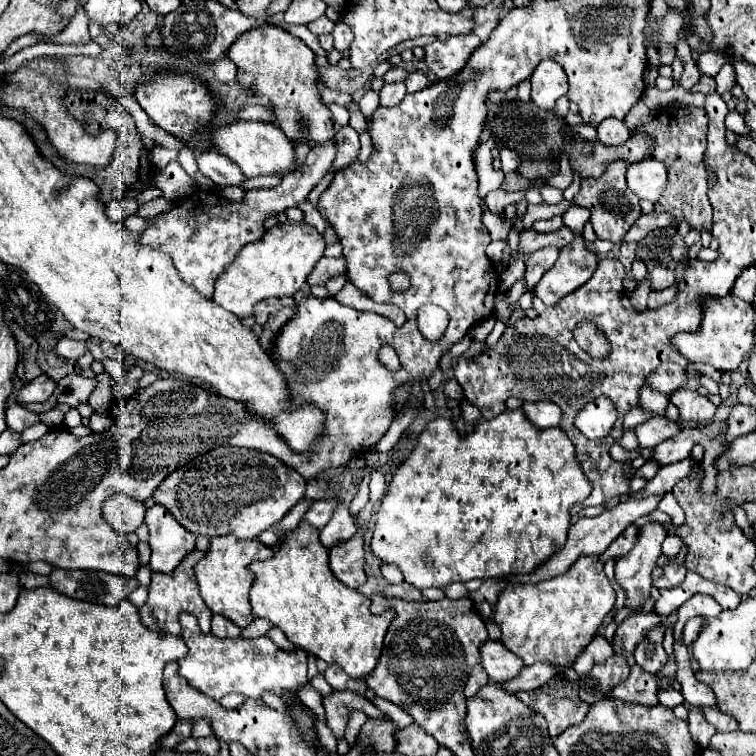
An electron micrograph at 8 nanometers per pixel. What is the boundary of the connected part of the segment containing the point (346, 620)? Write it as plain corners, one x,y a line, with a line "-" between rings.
300,523
296,529
286,531
280,537
278,551
266,561
254,561
248,565
248,571
254,573
254,583
250,589
250,605
256,617
268,619
272,625
284,631
288,641
300,645
314,657
326,663
338,663
350,677
366,679
368,671
376,667
376,659
382,651
384,635
394,619
394,611
386,609
380,615
370,613
370,599
364,597
360,591
346,587
340,583
328,565
328,549
318,539
318,529
308,523

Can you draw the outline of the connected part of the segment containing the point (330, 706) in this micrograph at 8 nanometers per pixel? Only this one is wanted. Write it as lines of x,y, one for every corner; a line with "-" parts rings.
332,691
330,695
322,697
322,705
326,711
326,725
334,733
336,739
344,737
346,723
350,719
352,711
362,711
368,719
384,719
386,713
382,713
378,707
374,707
366,697
354,693
354,691

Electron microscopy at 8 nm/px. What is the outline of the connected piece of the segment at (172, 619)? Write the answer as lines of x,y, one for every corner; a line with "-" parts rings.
192,551
184,557
184,561
176,567
174,573
152,573
152,583
148,587
148,601
140,607
140,619
146,627
152,627
154,631
166,631
172,635
180,633
180,623
178,623
178,613
180,611
190,611
192,615
196,615
200,629
204,633
210,633
210,619
212,619
212,611
208,609
208,605
204,603
204,599
200,597
198,591
198,583
196,583
196,575
194,575
194,565
204,557
204,551

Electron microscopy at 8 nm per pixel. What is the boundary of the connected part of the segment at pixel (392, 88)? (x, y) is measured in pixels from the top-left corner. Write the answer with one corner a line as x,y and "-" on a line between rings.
396,81
396,83
386,83
380,91
380,105
382,107
394,107
398,105
406,95
406,85
404,81

